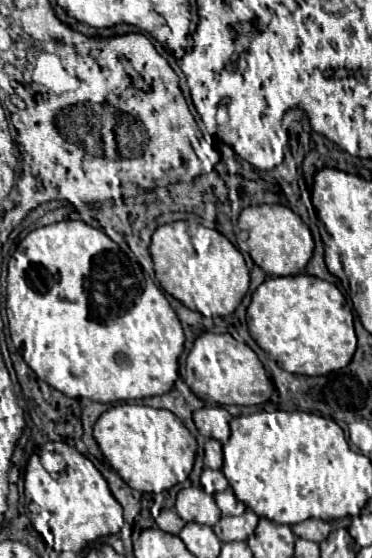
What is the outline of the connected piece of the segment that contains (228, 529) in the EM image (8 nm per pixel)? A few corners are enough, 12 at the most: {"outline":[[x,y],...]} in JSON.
{"outline":[[221,516],[213,530],[221,542],[245,542],[259,516]]}

